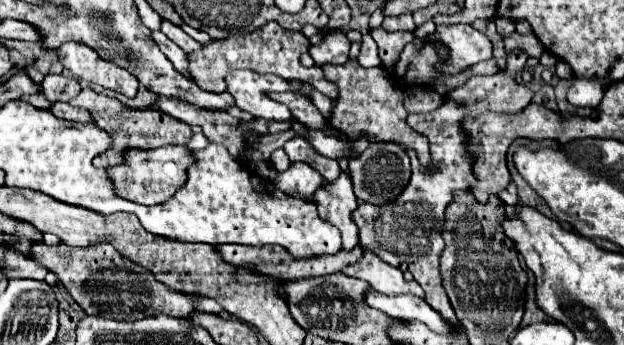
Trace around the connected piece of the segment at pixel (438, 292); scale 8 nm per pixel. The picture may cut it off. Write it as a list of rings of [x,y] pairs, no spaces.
[[[514,51],[508,55],[506,69],[498,71],[496,75],[486,77],[477,75],[471,77],[462,87],[458,87],[449,94],[449,99],[430,111],[430,113],[412,113],[408,115],[408,125],[418,133],[426,135],[430,141],[430,155],[432,167],[420,165],[416,151],[408,149],[408,157],[412,161],[412,179],[406,189],[396,197],[396,201],[386,205],[370,205],[360,203],[358,209],[352,213],[352,221],[358,227],[360,245],[372,253],[376,253],[382,261],[410,271],[414,279],[422,285],[426,293],[426,303],[432,305],[438,313],[444,313],[450,321],[458,321],[454,309],[446,297],[442,275],[440,275],[440,253],[444,249],[442,241],[442,227],[444,227],[444,211],[448,203],[452,203],[454,191],[464,189],[470,191],[476,185],[474,175],[474,153],[468,141],[468,133],[462,129],[462,121],[468,113],[520,113],[530,101],[532,91],[526,85],[516,83],[516,73],[520,73],[526,65],[526,55],[522,51]]]

